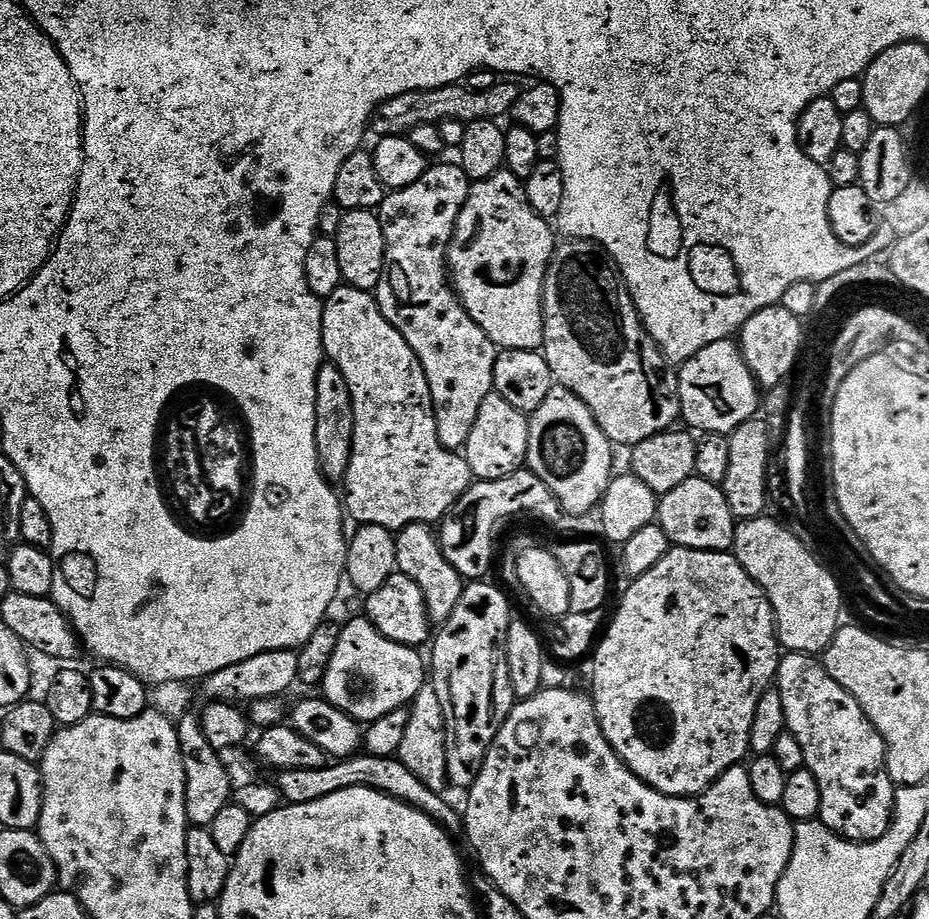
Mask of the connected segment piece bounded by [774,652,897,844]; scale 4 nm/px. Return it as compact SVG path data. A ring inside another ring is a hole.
M788 652L781 655L780 669L776 672L774 688L781 694L787 731L791 732L793 738L798 742L798 746L802 746L804 767L814 774L814 778L818 778L818 790L822 790L822 806L818 817L820 823L825 824L831 832L837 832L844 840L853 840L856 844L869 844L871 840L882 838L882 834L886 834L886 830L892 824L892 811L896 808L897 785L893 784L888 773L888 751L884 749L884 740L870 722L870 718L866 718L862 706L858 706L854 697L846 690L842 690L842 686L838 686L838 682L834 682L834 678L830 678L823 663L815 655L807 652Z

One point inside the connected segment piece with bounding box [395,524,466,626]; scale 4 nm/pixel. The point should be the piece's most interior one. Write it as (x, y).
(419, 555)

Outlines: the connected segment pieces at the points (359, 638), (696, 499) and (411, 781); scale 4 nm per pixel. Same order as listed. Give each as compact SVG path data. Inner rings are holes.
M367 618L352 620L345 623L341 630L338 646L334 656L330 659L329 668L325 672L322 683L322 696L329 704L345 712L351 720L367 726L378 718L386 718L394 710L411 705L416 695L426 683L426 660L420 657L421 653L405 644L390 642Z
M697 475L682 482L682 486L674 486L670 494L659 497L658 523L666 530L669 545L678 548L726 552L736 542L738 521L730 510L730 502L726 502L723 487L701 480Z
M357 754L347 760L329 762L318 770L286 770L275 777L274 783L280 789L280 795L289 804L305 804L318 802L318 798L326 798L326 794L338 794L338 790L351 788L369 788L382 794L401 800L403 804L422 810L431 820L442 825L450 834L456 834L462 828L462 816L447 804L445 797L434 793L425 785L417 774L404 766L396 756L369 756Z

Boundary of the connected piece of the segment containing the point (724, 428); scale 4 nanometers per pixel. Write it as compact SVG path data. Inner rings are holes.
M735 339L719 340L679 365L680 415L689 429L700 434L731 434L762 408L762 392Z

